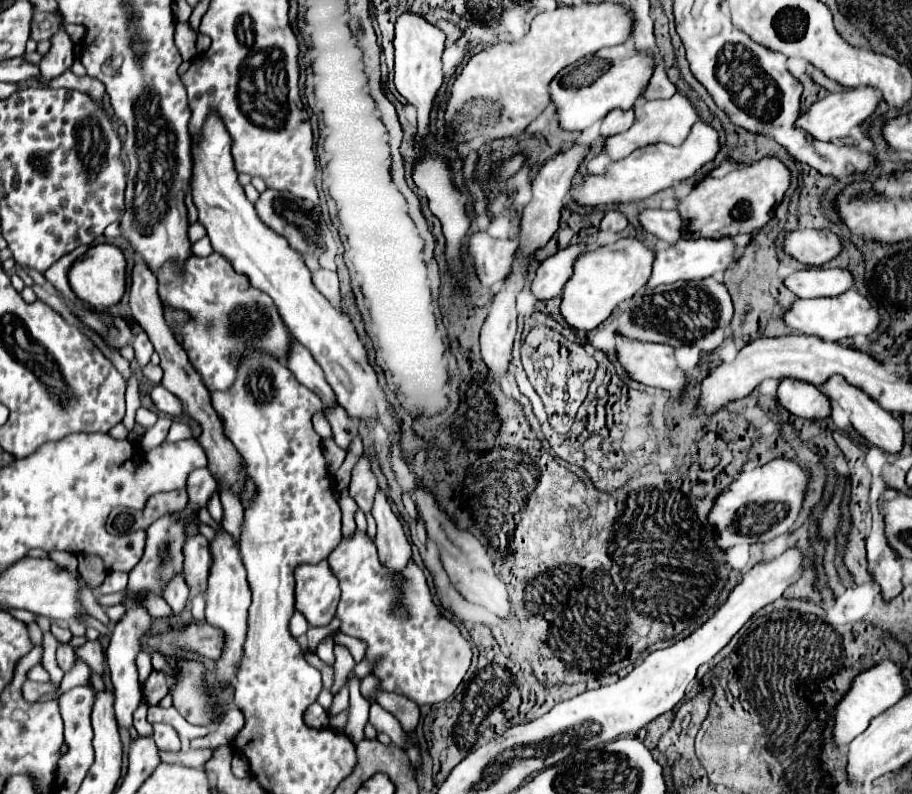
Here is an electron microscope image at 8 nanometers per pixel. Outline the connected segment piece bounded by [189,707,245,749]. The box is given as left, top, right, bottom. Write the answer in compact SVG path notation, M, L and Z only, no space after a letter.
M231 707L225 717L219 721L217 729L211 731L209 735L205 737L199 737L199 739L193 739L189 745L199 749L199 747L211 747L211 749L217 749L221 745L231 745L233 739L237 737L237 733L243 729L245 725L245 717L243 713L237 709L237 707Z

